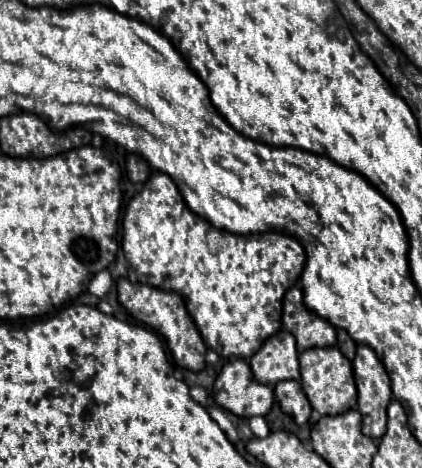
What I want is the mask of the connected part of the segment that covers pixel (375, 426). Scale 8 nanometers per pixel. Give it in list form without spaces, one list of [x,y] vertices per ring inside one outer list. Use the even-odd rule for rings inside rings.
[[[364,344],[356,348],[352,368],[358,388],[358,410],[362,414],[362,434],[378,440],[386,432],[386,406],[392,398],[390,378],[374,350]]]

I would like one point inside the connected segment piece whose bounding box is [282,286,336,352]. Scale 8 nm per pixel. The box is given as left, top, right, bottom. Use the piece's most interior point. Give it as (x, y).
(310, 330)

